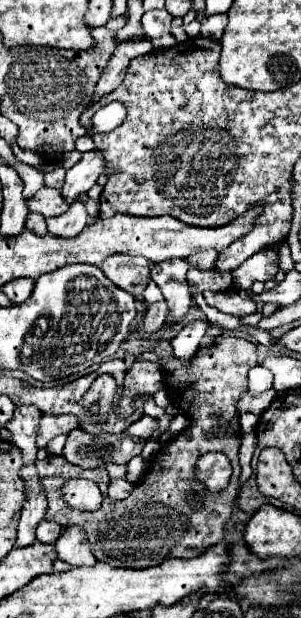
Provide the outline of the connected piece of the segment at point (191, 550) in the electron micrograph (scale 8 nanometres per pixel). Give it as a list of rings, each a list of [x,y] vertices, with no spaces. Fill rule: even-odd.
[[[221,335],[217,337],[221,345],[213,345],[209,349],[199,349],[197,355],[189,361],[181,361],[173,357],[173,347],[169,341],[161,339],[155,347],[155,353],[163,357],[165,367],[165,387],[171,395],[171,401],[185,411],[189,417],[189,427],[175,437],[171,443],[163,445],[157,455],[153,455],[151,469],[145,479],[135,485],[129,499],[113,501],[107,497],[109,475],[105,469],[89,469],[83,471],[77,465],[67,463],[63,457],[49,455],[43,461],[37,461],[39,477],[43,489],[49,499],[49,509],[45,519],[53,519],[59,525],[79,525],[87,531],[89,543],[93,547],[93,555],[97,561],[109,563],[113,567],[129,567],[129,569],[147,569],[159,565],[171,557],[199,557],[207,547],[223,541],[223,527],[231,517],[231,497],[229,493],[211,493],[205,489],[201,481],[195,477],[197,457],[219,451],[227,457],[233,457],[233,495],[237,495],[239,487],[239,413],[235,409],[241,393],[247,391],[247,371],[257,365],[257,347],[245,339]],[[65,479],[91,479],[99,485],[103,493],[101,509],[87,513],[69,507],[63,501],[61,487]],[[189,493],[201,493],[205,507],[193,509],[187,503]]]

